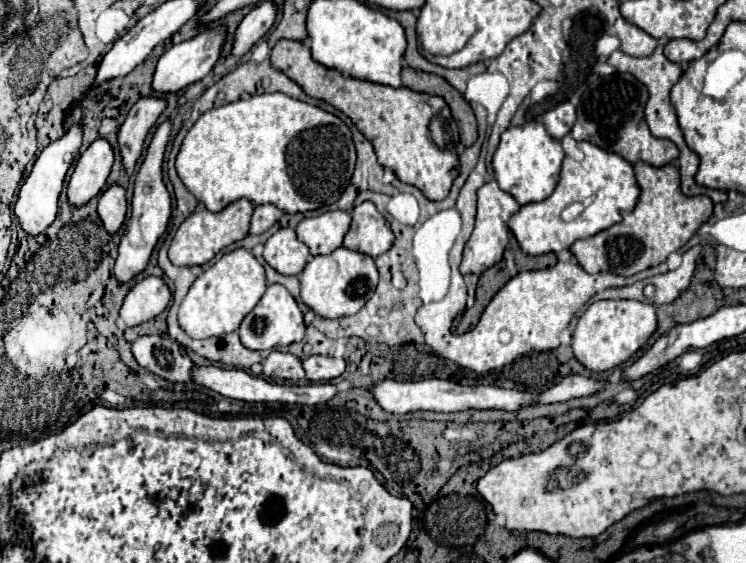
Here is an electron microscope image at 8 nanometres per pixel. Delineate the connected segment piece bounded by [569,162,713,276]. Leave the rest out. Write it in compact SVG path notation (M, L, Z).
M645 162L633 164L637 184L641 188L637 206L623 216L619 224L597 232L595 236L577 240L569 250L589 274L613 272L619 276L633 276L641 270L657 266L667 256L679 250L697 228L707 222L713 212L713 202L707 196L685 196L679 188L679 170L673 164L655 168Z

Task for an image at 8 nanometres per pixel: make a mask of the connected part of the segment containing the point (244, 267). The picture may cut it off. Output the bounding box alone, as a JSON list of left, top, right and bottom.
[179,248,267,338]

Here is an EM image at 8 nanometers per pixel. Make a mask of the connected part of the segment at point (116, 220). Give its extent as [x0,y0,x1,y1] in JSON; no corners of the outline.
[97,186,127,234]

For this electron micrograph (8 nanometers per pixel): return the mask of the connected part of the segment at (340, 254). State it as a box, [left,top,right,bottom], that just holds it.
[299,246,379,318]

